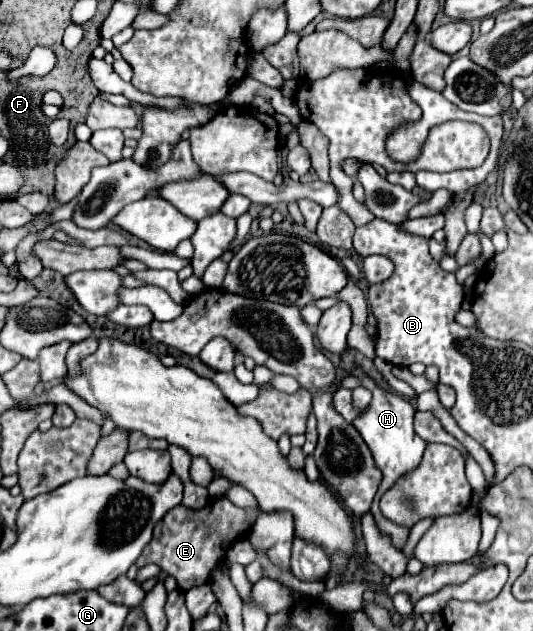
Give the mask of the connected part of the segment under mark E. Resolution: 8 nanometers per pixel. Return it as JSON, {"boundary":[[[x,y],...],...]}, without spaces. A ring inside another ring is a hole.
{"boundary":[[[216,498],[210,506],[202,510],[184,510],[184,506],[176,506],[154,526],[154,536],[142,550],[136,566],[156,564],[162,572],[176,578],[180,590],[190,590],[192,586],[206,584],[210,580],[210,572],[224,560],[226,548],[238,536],[246,534],[254,524],[258,510],[244,510],[234,506],[228,498]]]}

